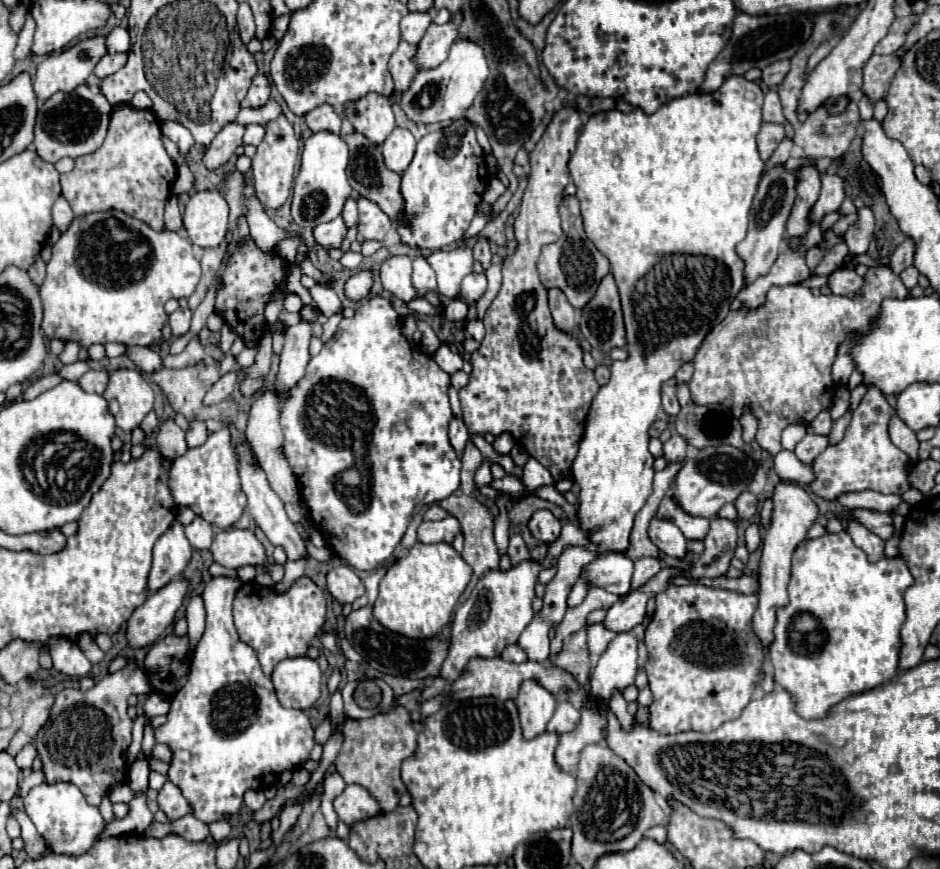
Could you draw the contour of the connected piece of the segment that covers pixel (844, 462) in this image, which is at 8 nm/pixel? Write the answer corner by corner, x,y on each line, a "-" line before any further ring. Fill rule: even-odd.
869,388
861,404
853,412
845,438
837,446
829,446
823,454
819,454
813,464
815,482
811,484
811,488
817,496
835,500
843,492
861,492
861,490
875,490
881,494
901,496
903,492
909,490
907,482
909,458
889,440
887,432
891,416
895,416
895,408
889,406
885,396
877,388

